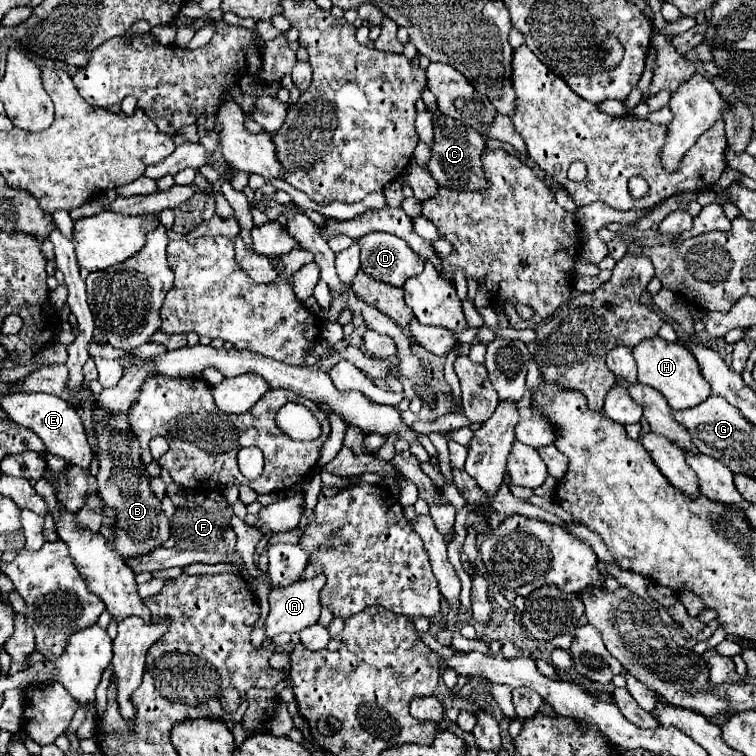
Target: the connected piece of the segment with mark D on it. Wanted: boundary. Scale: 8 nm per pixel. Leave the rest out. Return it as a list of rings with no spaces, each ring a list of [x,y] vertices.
[[[368,233],[358,239],[358,245],[364,273],[394,287],[402,287],[406,279],[424,269],[422,257],[396,235]]]

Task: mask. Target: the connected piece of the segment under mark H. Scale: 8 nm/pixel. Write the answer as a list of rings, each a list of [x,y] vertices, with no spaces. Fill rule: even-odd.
[[[660,337],[644,339],[634,347],[634,359],[638,363],[638,381],[660,391],[674,411],[696,407],[710,395],[710,385],[704,381],[692,351],[682,343],[666,343]]]

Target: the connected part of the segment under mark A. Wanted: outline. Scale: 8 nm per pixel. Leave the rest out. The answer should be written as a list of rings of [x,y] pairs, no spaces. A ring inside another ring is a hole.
[[[324,577],[302,579],[292,585],[270,589],[270,613],[266,619],[266,635],[272,639],[278,633],[300,633],[304,627],[314,625],[320,617],[320,589],[324,587]]]

